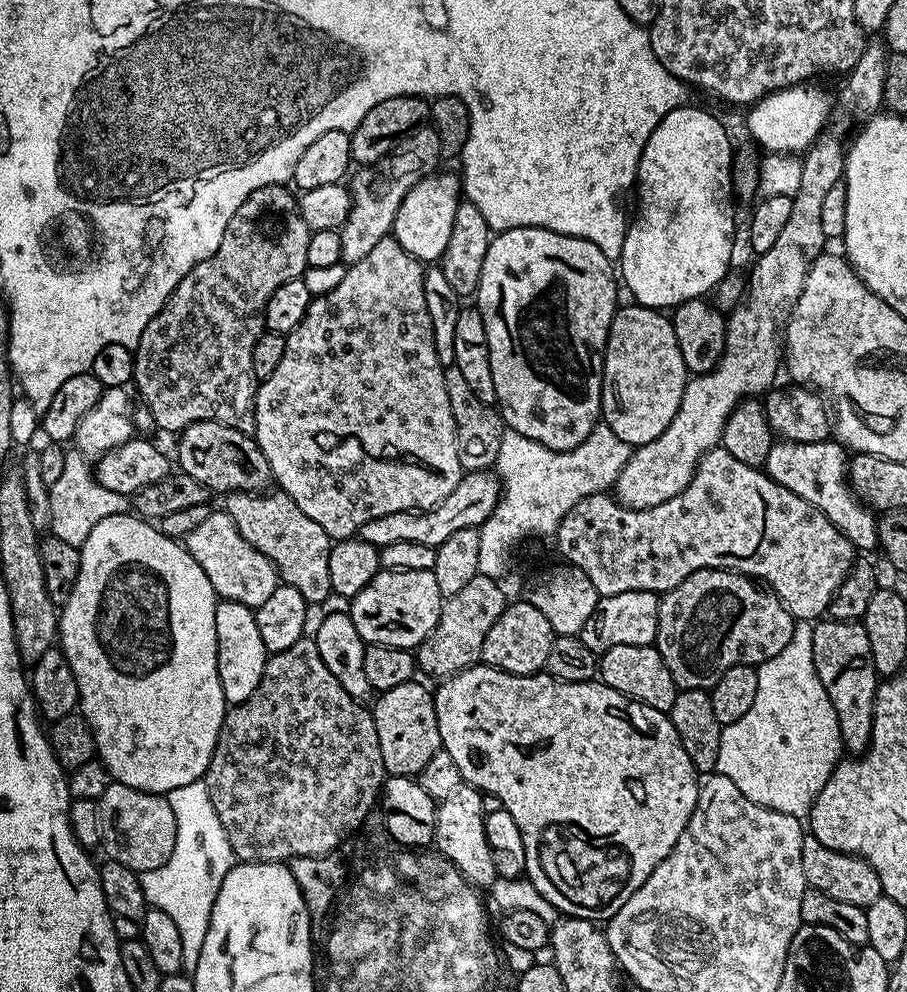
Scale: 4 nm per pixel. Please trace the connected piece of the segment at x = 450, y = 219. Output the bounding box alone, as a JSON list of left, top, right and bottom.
[390,171,462,262]

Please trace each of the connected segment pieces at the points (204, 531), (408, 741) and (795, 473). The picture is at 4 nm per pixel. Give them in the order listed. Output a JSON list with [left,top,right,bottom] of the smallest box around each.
[[186,510,281,610],[374,682,442,777],[762,438,878,549]]

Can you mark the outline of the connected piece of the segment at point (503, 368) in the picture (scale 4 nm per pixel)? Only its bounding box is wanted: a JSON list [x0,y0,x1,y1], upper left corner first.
[474,228,618,450]

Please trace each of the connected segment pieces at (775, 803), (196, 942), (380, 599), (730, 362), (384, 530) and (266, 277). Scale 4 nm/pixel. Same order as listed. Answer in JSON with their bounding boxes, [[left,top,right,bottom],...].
[[716,620,842,818],[139,779,234,973],[350,570,441,650],[614,124,846,508],[359,471,500,549],[134,184,312,434]]

